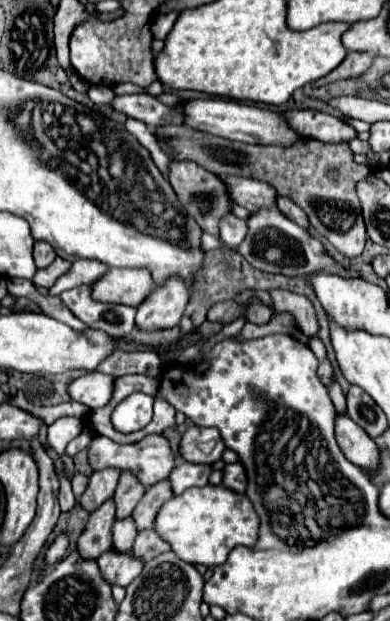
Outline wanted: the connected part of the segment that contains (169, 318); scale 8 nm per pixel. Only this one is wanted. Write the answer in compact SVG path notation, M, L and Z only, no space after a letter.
M169 278L165 286L155 288L139 304L135 324L145 330L167 330L179 324L187 306L187 286L181 278Z

